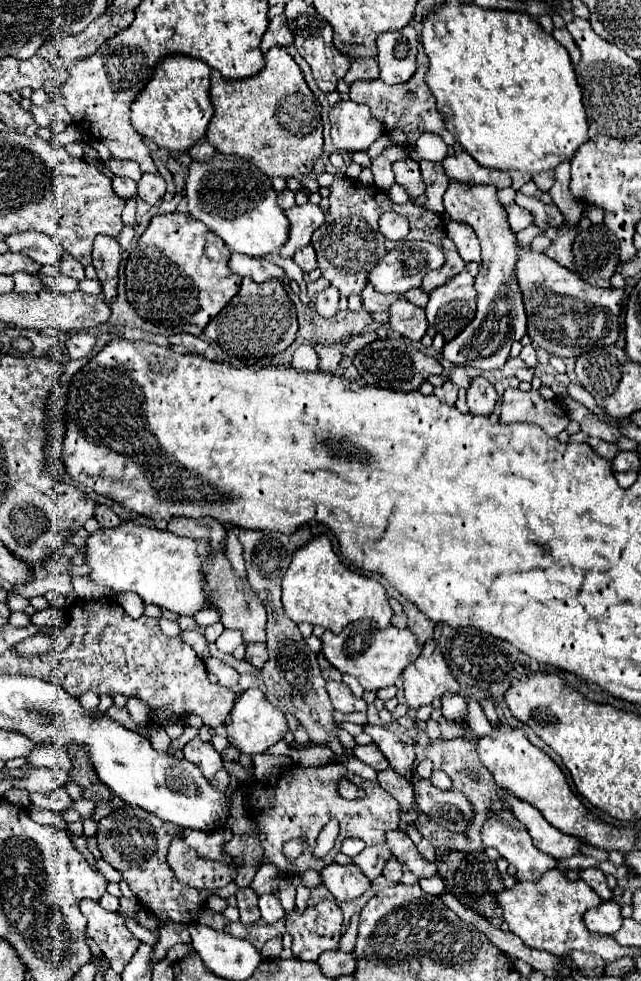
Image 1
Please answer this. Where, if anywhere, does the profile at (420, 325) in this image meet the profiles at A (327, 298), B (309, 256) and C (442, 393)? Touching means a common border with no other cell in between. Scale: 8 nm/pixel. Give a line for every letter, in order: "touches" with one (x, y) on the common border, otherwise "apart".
A: apart
B: apart
C: apart

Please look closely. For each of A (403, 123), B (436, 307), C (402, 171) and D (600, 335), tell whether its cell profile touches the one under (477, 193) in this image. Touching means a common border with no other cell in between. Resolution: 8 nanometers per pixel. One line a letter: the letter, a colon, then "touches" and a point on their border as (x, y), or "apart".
A: apart
B: touches (476, 306)
C: apart
D: touches (520, 289)

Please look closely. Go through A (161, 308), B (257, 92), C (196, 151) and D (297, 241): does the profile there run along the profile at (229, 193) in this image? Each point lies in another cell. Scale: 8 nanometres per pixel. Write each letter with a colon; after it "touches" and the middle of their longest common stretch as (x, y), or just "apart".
A: touches (211, 230)
B: touches (259, 168)
C: touches (205, 161)
D: touches (289, 229)

